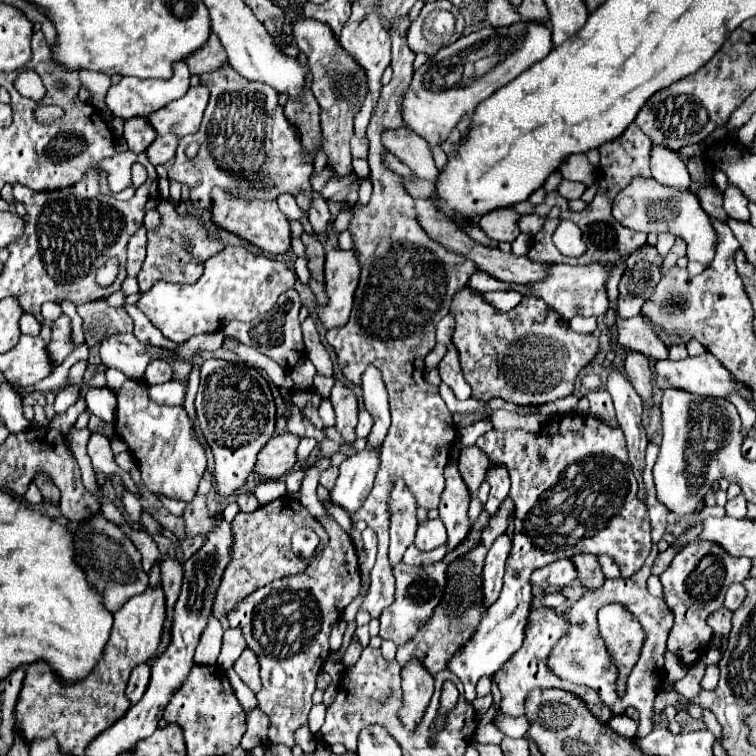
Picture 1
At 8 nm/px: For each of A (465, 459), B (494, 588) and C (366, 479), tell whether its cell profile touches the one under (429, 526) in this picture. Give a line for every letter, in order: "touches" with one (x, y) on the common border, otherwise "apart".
A: apart
B: apart
C: apart

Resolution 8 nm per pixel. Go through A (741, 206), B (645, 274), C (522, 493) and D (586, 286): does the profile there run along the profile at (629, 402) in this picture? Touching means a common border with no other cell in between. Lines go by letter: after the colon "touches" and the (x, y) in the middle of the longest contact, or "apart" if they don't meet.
A: apart
B: apart
C: touches (631, 465)
D: apart

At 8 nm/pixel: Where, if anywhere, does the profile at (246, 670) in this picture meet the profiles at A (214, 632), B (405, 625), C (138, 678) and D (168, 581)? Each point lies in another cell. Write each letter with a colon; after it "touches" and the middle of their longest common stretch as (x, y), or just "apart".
A: apart
B: apart
C: apart
D: apart

